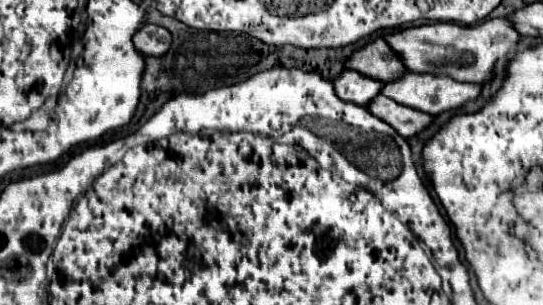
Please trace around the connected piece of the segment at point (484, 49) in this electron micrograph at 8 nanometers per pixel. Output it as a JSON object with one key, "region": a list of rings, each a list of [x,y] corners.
{"region":[[[488,19],[478,25],[456,25],[456,23],[432,23],[422,27],[410,27],[400,33],[384,37],[392,49],[402,55],[408,71],[446,75],[456,81],[470,83],[490,83],[494,77],[496,63],[510,53],[520,39],[520,33],[514,29],[508,19]]]}

